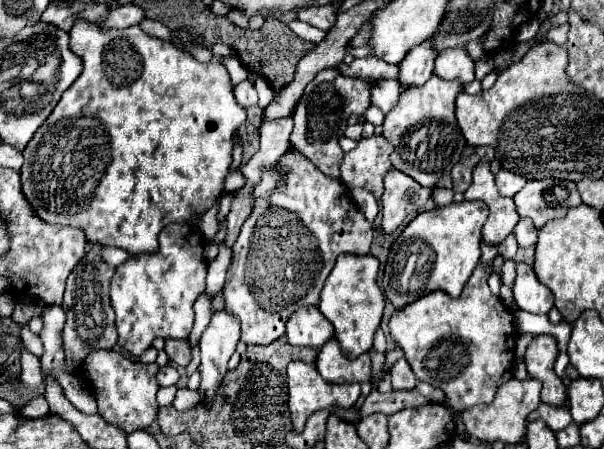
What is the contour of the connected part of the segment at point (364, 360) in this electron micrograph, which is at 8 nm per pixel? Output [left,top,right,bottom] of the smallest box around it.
[316,338,370,384]

